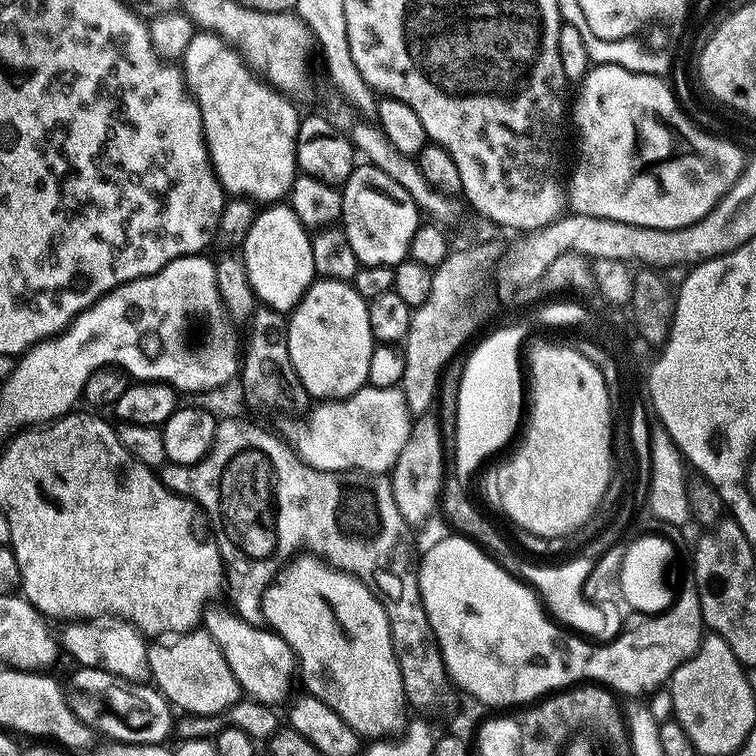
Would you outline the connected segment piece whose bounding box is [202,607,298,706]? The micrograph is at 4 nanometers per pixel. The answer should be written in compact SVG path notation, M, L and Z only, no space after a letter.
M212 608L209 612L207 609L202 616L203 627L212 635L214 642L218 642L230 670L234 670L234 678L238 678L241 689L259 703L279 706L284 699L289 699L292 675L294 678L298 672L298 661L292 648L277 632L264 626L247 624L235 611L225 608Z

